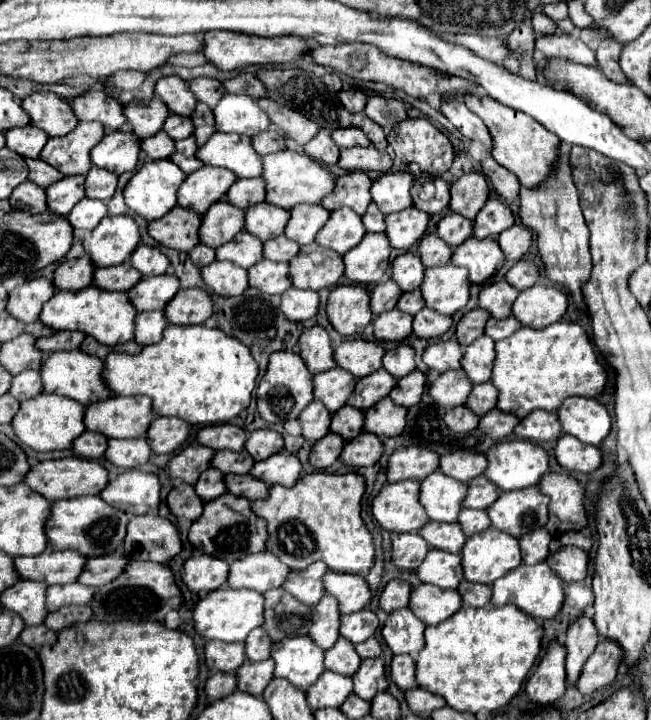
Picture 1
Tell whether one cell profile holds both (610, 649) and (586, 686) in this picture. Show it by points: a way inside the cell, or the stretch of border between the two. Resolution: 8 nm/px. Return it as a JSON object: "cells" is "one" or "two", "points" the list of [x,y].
{"cells":"one","points":[[606,676]]}

